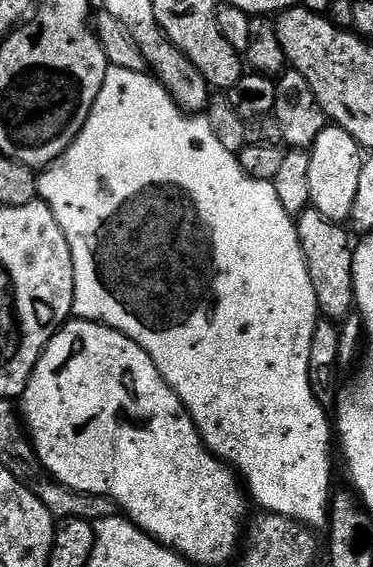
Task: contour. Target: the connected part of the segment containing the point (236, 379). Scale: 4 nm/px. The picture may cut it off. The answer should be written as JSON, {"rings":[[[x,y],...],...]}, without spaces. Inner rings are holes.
{"rings":[[[110,66],[104,76],[104,84],[100,88],[100,96],[96,100],[96,104],[92,108],[92,112],[88,116],[88,120],[84,124],[84,128],[80,132],[80,136],[76,136],[76,140],[70,145],[65,152],[59,157],[57,162],[45,167],[37,175],[38,179],[38,198],[50,207],[51,212],[56,216],[56,220],[60,224],[60,228],[64,232],[64,236],[68,240],[68,248],[72,252],[72,264],[74,265],[74,309],[73,313],[79,319],[88,322],[100,322],[103,326],[111,326],[113,330],[119,330],[124,336],[128,336],[136,344],[140,344],[140,348],[144,348],[144,352],[148,352],[148,356],[152,356],[152,360],[156,364],[156,368],[164,376],[164,380],[169,386],[177,392],[180,400],[185,404],[186,411],[192,416],[192,420],[198,426],[198,430],[202,434],[203,440],[206,442],[210,453],[221,458],[223,462],[229,464],[240,475],[241,481],[244,483],[245,489],[248,491],[249,497],[254,498],[262,505],[263,511],[271,514],[284,515],[286,518],[296,519],[297,522],[309,526],[313,530],[325,529],[329,525],[329,509],[332,505],[332,476],[334,476],[334,466],[326,466],[326,460],[332,456],[330,449],[330,438],[332,442],[332,422],[326,419],[328,414],[327,407],[321,406],[316,400],[316,396],[312,392],[312,384],[310,383],[310,369],[308,368],[308,355],[312,352],[312,332],[316,332],[316,324],[319,320],[318,301],[316,300],[316,288],[312,288],[312,276],[308,276],[308,264],[304,260],[304,252],[300,248],[300,240],[298,239],[298,228],[295,219],[284,205],[281,204],[279,196],[277,196],[276,188],[273,182],[265,182],[264,180],[256,180],[252,176],[248,176],[248,172],[244,172],[244,168],[240,168],[238,159],[235,154],[228,152],[220,140],[217,139],[217,133],[209,117],[199,116],[194,112],[187,112],[181,106],[177,106],[174,97],[166,89],[157,78],[149,73],[141,70],[129,70],[128,68],[120,68],[119,66]]]}

